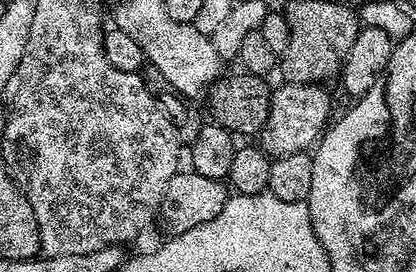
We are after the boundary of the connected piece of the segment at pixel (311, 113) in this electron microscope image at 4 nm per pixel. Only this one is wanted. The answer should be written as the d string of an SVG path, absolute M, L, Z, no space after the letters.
M285 83L271 94L270 113L259 133L259 145L272 158L310 150L326 130L331 114L331 99L322 84Z

